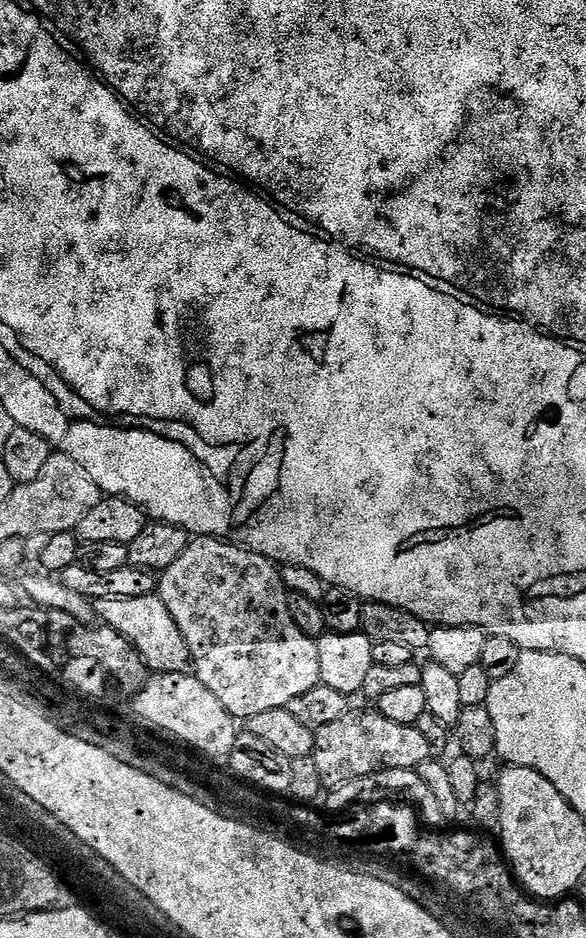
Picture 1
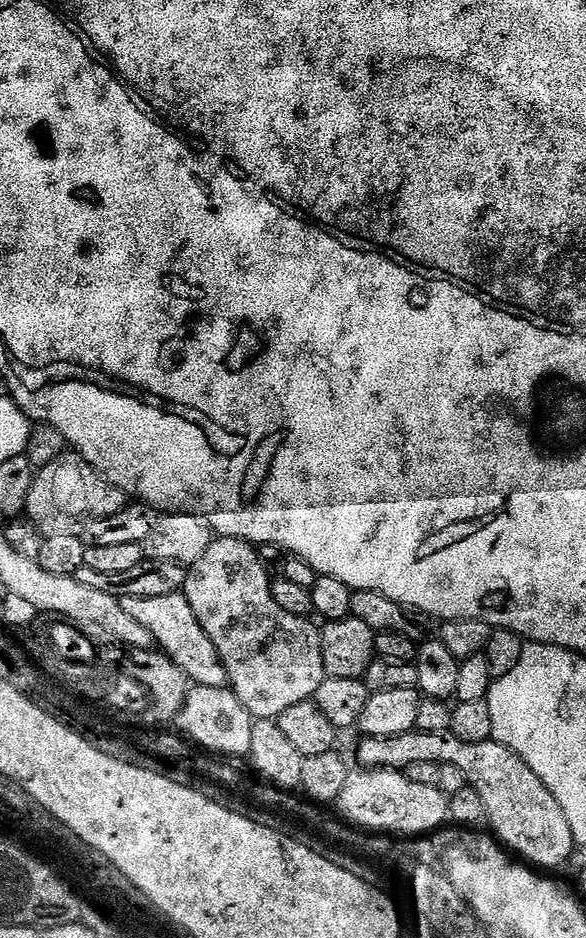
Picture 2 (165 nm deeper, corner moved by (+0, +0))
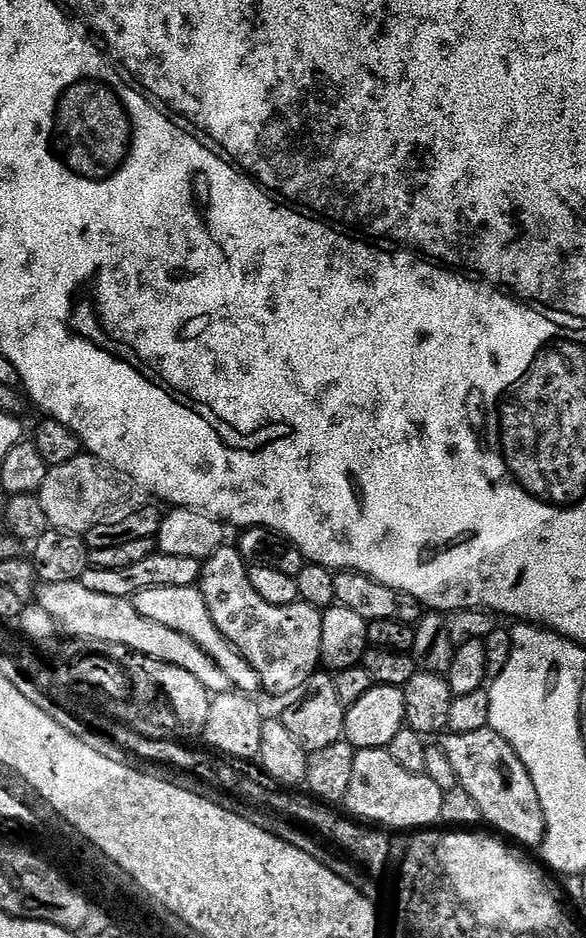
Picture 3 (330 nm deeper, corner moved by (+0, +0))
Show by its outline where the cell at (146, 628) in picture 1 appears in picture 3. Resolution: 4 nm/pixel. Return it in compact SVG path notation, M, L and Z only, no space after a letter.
M150 586L150 590L138 590L138 594L130 597L134 610L142 614L142 618L150 618L150 622L158 622L162 626L170 626L170 630L178 630L178 634L186 634L190 642L202 646L218 667L230 678L235 691L253 698L261 695L260 679L254 666L234 650L230 642L226 642L226 634L214 626L214 618L210 618L210 610L206 607L206 598L202 598L199 587L187 588L186 586Z

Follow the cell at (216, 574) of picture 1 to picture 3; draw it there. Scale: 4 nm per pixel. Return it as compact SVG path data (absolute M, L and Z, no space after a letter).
M225 546L217 550L217 552L203 561L200 570L200 583L198 585L202 598L206 598L206 607L210 610L210 618L214 618L214 626L218 626L218 630L222 630L222 634L226 634L226 642L230 642L234 646L234 650L238 650L238 654L242 654L242 658L246 658L246 662L250 662L250 666L254 666L260 679L261 689L265 693L269 692L272 696L280 696L279 698L287 698L294 690L298 690L298 686L302 686L302 682L306 682L306 678L310 678L321 667L320 651L322 650L322 612L321 609L310 606L303 602L297 602L290 606L270 606L270 602L262 602L262 598L258 598L258 593L254 591L254 586L250 586L250 578L248 577L248 564L240 557L240 551L234 546Z

